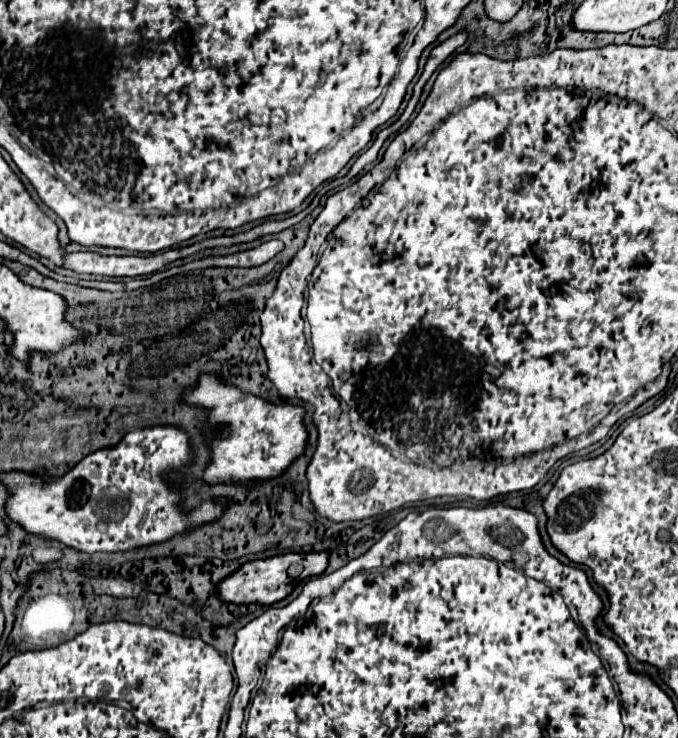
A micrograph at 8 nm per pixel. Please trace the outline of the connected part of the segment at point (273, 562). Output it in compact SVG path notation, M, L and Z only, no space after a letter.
M313 552L313 554L279 554L263 560L251 560L245 562L239 570L225 576L217 586L217 594L221 602L227 604L265 604L271 606L279 600L283 600L295 584L299 584L305 578L319 576L327 568L327 552Z

